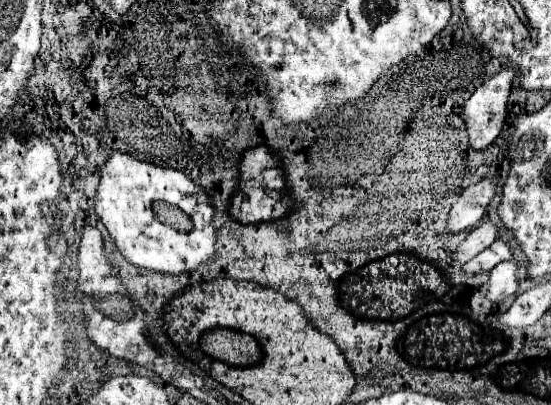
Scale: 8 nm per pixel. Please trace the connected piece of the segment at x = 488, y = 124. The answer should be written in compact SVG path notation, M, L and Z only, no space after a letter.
M502 69L482 83L462 107L462 121L468 131L470 147L486 149L502 131L506 119L506 101L510 95L514 71Z

